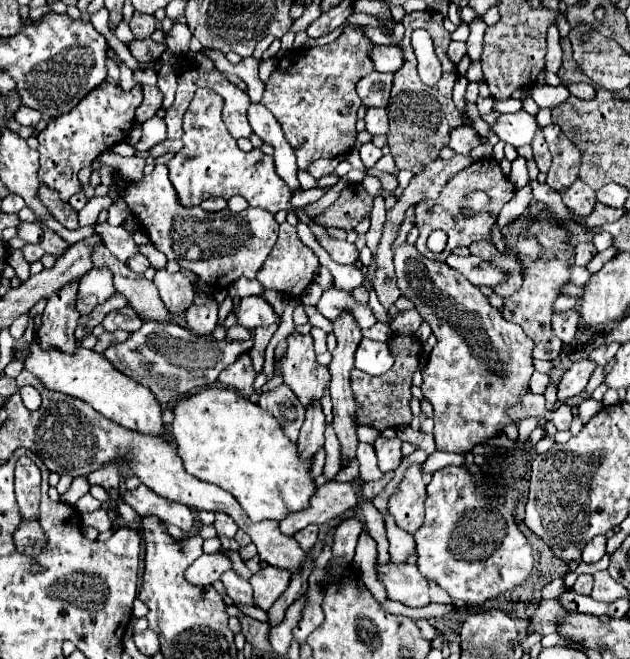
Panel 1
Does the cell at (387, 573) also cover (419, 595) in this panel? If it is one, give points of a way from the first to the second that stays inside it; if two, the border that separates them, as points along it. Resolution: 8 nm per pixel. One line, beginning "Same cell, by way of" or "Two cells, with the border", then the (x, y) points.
Same cell, by way of (403, 581)

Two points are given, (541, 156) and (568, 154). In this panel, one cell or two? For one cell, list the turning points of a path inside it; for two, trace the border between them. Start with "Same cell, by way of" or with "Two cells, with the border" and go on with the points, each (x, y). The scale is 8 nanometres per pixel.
Two cells, with the border (542, 129), (545, 142), (547, 143), (550, 155), (552, 156), (552, 162), (547, 174)

